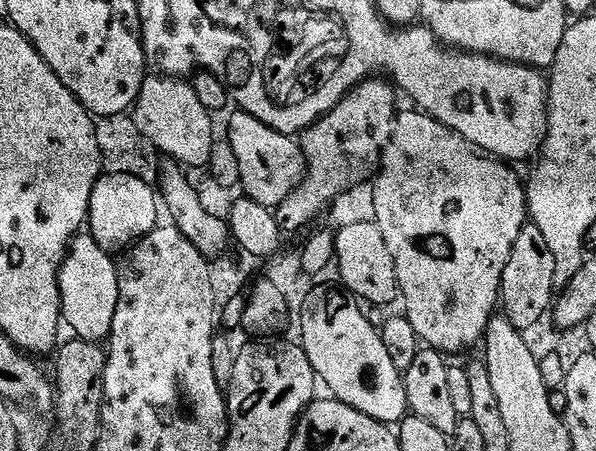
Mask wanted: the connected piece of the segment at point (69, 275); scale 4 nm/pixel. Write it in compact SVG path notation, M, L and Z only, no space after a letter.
M80 233L71 240L69 250L64 254L57 272L61 319L71 326L70 334L76 339L102 344L111 338L113 313L117 313L119 296L119 272L116 260L90 233Z

